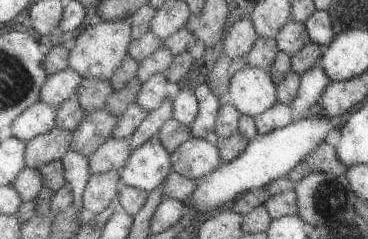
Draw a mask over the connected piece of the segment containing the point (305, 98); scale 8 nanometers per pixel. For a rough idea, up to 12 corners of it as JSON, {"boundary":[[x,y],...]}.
{"boundary":[[315,64],[300,75],[293,114],[307,112],[329,82]]}

